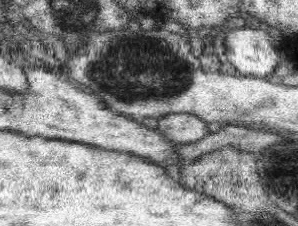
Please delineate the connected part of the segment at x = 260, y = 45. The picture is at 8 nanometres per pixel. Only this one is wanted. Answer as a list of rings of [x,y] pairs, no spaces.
[[[248,24],[230,30],[225,38],[226,58],[239,76],[271,77],[280,62],[276,46],[268,33]]]

